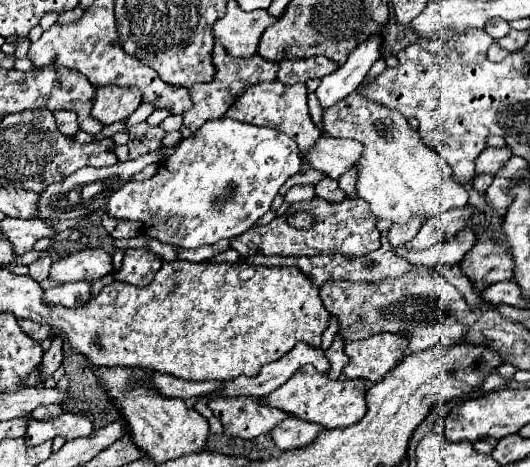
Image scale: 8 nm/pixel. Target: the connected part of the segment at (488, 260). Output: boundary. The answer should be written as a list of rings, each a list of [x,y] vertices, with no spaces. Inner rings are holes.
[[[488,233],[478,237],[476,245],[462,259],[462,271],[468,279],[474,281],[478,293],[488,283],[512,279],[512,269],[514,259],[506,245],[492,241]]]

